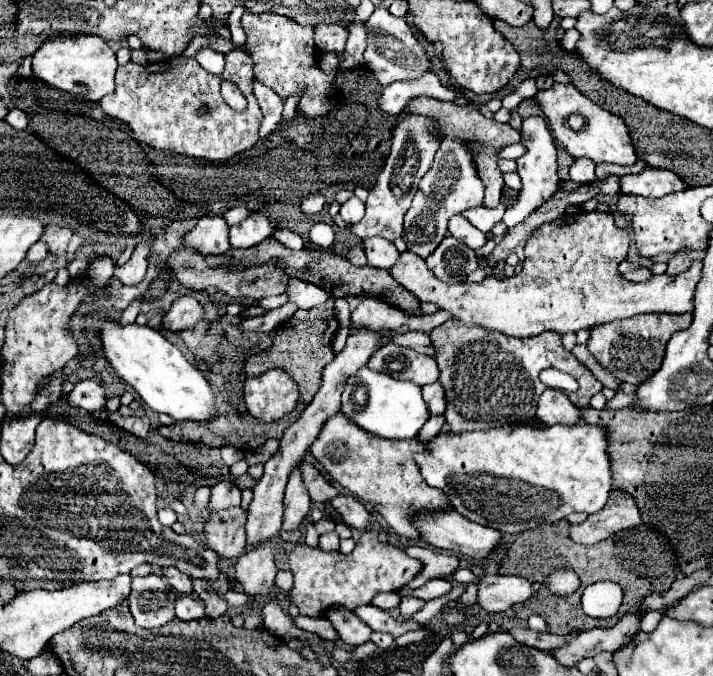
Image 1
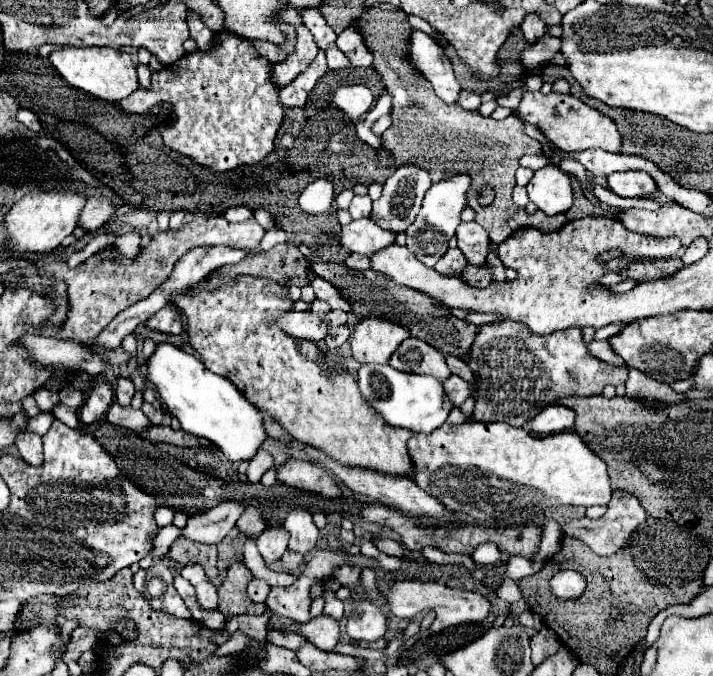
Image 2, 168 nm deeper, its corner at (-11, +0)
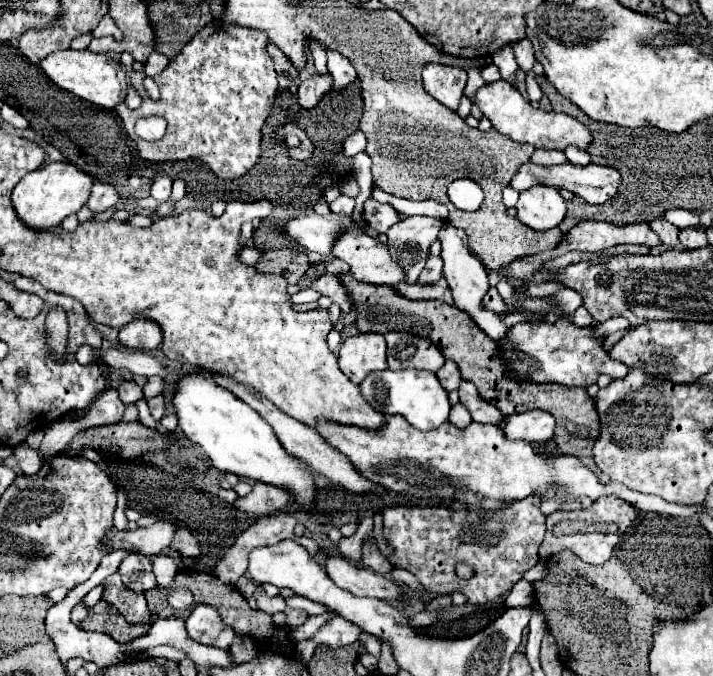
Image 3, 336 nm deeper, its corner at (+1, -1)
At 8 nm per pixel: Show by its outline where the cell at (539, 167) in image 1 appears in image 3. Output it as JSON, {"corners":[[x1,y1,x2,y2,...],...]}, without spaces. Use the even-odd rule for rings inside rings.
{"corners":[[532,186,520,192,516,204,518,220,532,230,550,230,562,222,566,216,566,200,560,196,558,188,552,186]]}

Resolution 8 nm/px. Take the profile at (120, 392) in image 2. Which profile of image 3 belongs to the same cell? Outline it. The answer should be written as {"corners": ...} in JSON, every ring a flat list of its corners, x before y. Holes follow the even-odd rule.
{"corners":[[122,380,122,384,118,386,118,396,124,404,130,404,130,402,136,402,142,398,142,388,136,382]]}

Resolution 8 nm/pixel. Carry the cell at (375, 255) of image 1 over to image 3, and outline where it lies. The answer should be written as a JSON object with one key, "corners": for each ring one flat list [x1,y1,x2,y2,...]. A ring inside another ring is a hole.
{"corners":[[308,214,288,220,286,224,286,232,292,240,308,252,318,252,324,256,332,254,332,240,336,240,336,232,340,232,340,228,358,228,358,222,352,216]]}

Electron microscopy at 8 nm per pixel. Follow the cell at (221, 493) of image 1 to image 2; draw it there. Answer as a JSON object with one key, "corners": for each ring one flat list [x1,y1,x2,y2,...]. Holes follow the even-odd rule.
{"corners":[[234,501,220,503,218,507,202,515,190,517,186,527,182,529,182,537,190,541,198,541,198,543,218,543,236,525,242,511,244,507,240,503,234,503]]}

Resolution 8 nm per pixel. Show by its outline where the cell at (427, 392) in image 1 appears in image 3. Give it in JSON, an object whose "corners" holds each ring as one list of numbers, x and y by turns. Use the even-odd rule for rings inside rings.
{"corners":[[448,360,448,362,446,362,446,364,436,372,436,376,438,376,438,380,440,380,442,388,444,388,444,390,448,390,448,392,456,390,456,388,458,388,458,384,460,384,460,380,462,380,458,366,456,366,454,362,450,362,450,360]]}

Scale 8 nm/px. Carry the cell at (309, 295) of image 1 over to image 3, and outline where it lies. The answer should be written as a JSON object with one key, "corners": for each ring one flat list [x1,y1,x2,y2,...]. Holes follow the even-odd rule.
{"corners":[[322,274,320,278,316,278,316,280,312,282,310,288,316,290,320,296,328,296,334,304,338,304,340,310,342,310,342,314,346,314,346,312,352,310,348,292,344,290,344,286,340,284,340,280,338,280,334,274]]}

